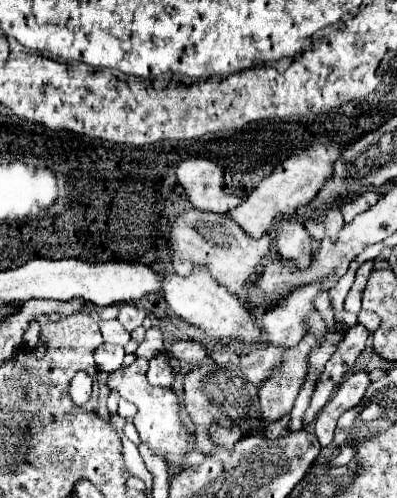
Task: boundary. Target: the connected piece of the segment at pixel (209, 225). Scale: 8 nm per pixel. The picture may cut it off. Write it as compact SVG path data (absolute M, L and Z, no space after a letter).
M189 209L177 217L177 223L171 227L171 237L169 237L169 247L173 251L173 265L179 275L189 275L193 269L209 269L211 277L221 283L231 295L235 297L247 297L247 289L261 277L261 267L265 263L265 257L271 251L271 237L267 239L261 237L259 241L253 241L251 237L245 237L233 221L229 221L227 215L217 215L217 213L207 213L199 209Z

